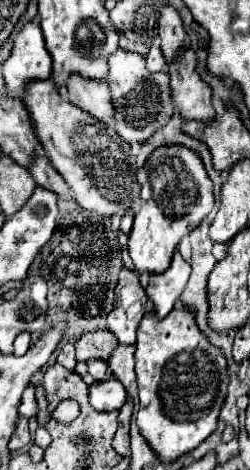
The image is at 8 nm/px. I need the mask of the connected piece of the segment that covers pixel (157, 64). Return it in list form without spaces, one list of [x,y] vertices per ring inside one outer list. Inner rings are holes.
[[[151,47],[149,53],[147,53],[147,69],[149,71],[161,71],[163,67],[165,67],[165,63],[163,63],[161,49],[159,47]]]

